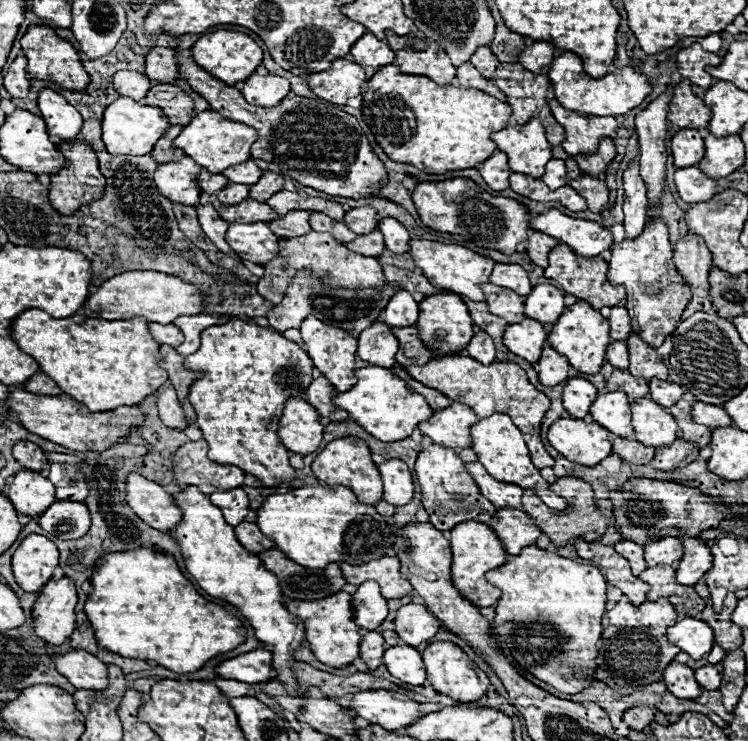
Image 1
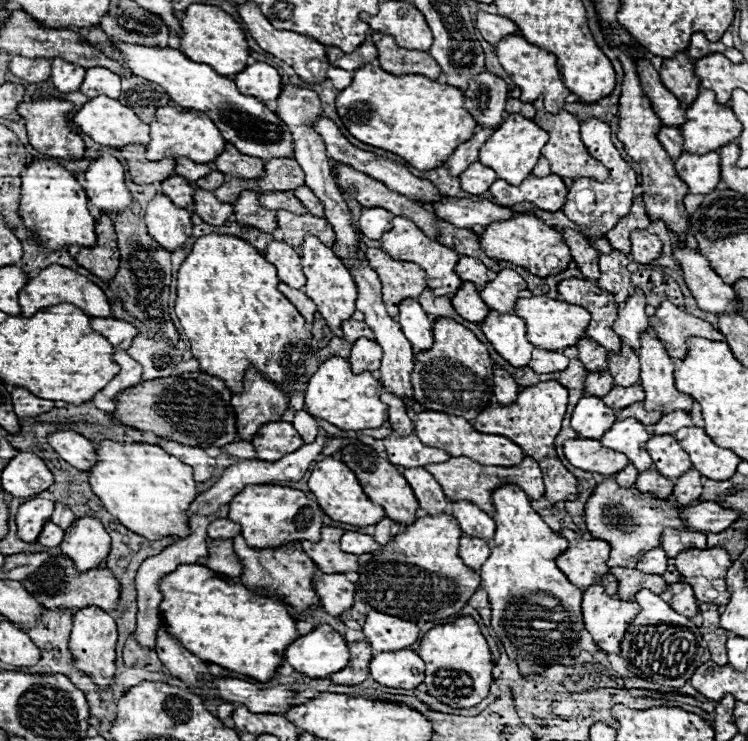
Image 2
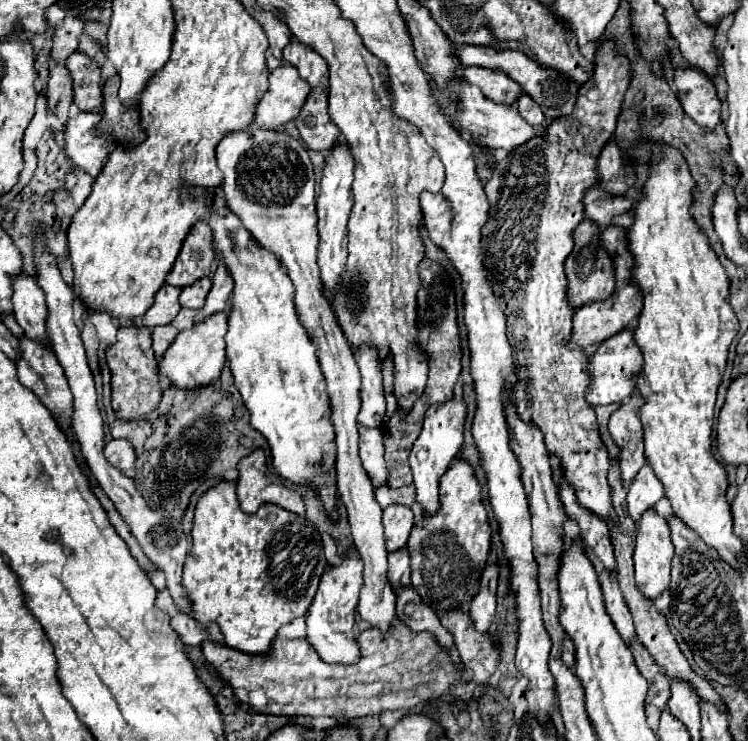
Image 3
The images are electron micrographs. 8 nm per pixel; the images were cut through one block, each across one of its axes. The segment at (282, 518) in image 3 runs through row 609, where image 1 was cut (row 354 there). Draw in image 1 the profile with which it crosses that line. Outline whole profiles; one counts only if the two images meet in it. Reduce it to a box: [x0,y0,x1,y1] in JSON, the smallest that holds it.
[184,318,314,486]

